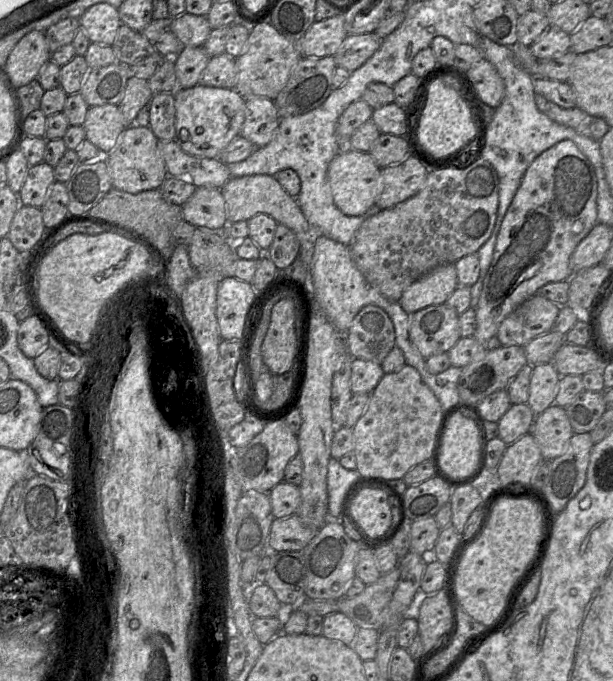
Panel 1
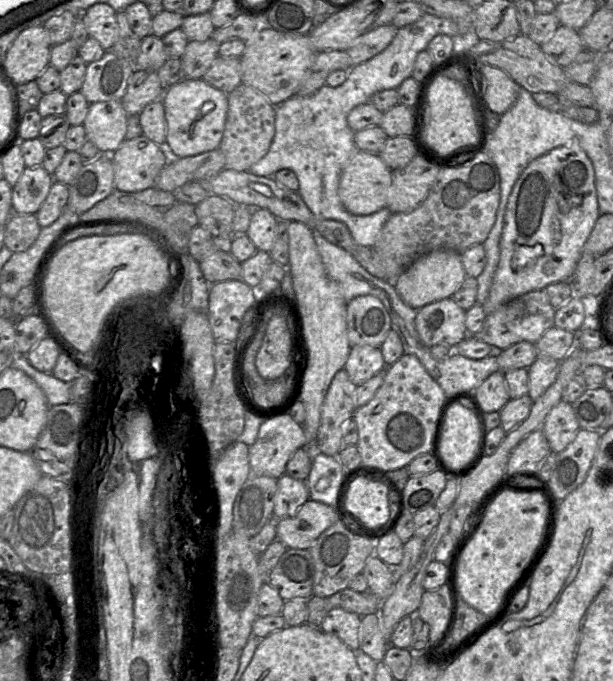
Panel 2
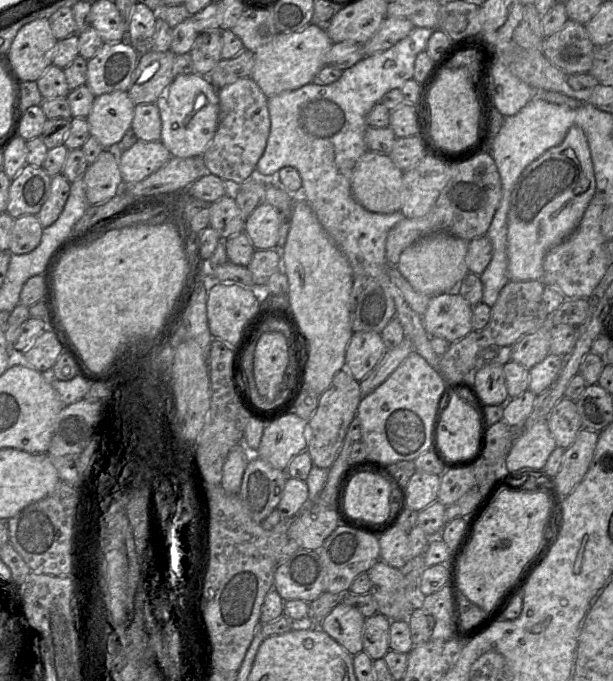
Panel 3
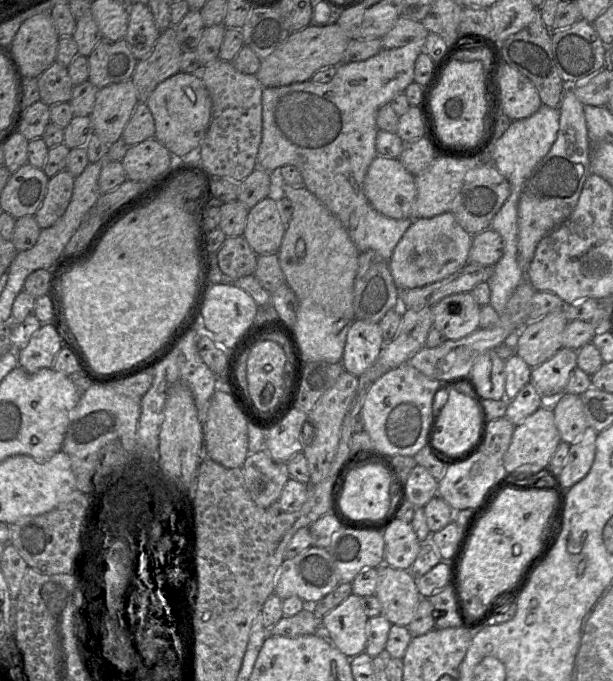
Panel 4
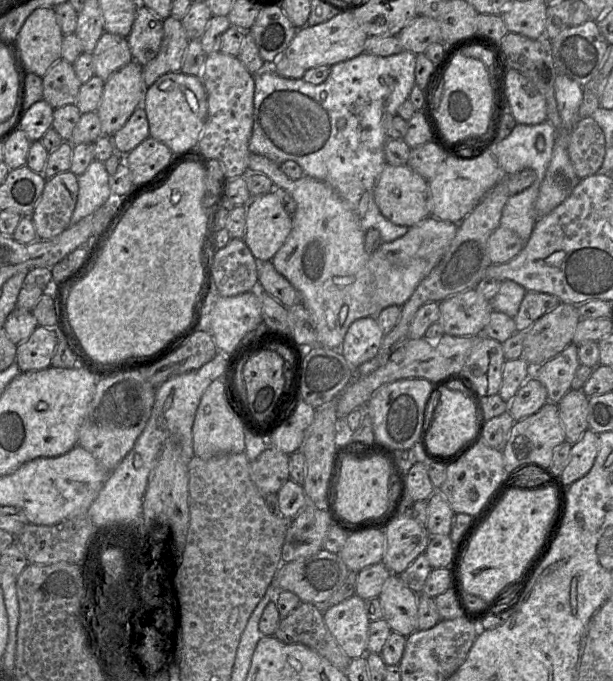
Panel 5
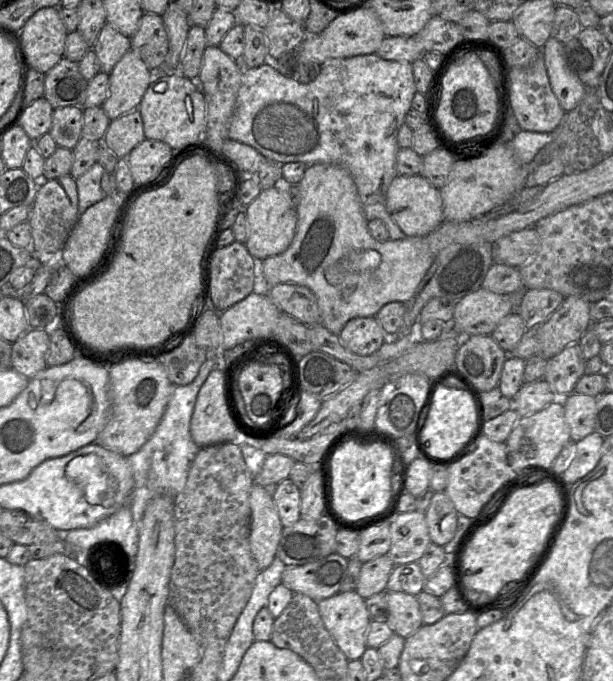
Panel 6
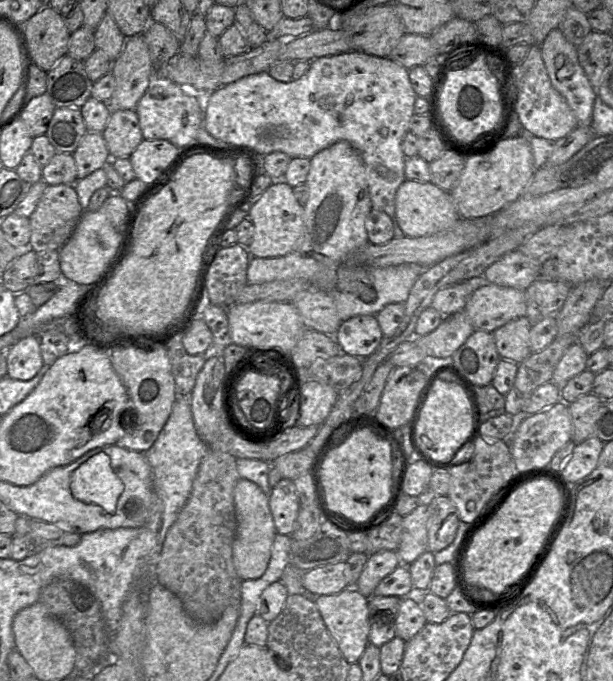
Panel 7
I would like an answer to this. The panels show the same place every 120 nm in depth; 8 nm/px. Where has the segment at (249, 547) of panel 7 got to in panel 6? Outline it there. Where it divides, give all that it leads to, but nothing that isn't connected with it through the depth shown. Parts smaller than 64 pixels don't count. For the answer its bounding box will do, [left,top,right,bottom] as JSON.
[249,484,284,571]

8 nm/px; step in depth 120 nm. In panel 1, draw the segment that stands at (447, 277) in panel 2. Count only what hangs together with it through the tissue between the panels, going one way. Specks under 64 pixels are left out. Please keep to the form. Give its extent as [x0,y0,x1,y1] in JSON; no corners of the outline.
[398,263,459,314]

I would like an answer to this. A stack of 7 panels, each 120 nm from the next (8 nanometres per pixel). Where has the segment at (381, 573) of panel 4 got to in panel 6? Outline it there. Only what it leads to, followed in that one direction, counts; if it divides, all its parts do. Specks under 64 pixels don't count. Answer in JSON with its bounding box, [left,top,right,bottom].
[384,592,423,638]

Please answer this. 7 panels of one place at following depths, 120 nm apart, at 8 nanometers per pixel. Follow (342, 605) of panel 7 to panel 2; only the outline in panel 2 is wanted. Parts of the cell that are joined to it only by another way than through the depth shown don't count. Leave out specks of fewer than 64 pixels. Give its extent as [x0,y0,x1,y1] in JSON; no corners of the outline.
[321,608,362,650]

